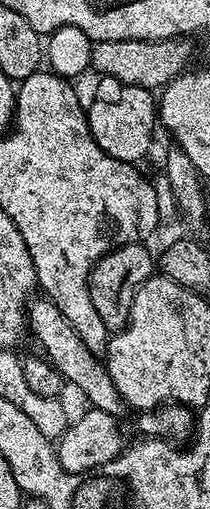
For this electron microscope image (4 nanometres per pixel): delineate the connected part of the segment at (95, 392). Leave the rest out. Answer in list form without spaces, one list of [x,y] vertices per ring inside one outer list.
[[[36,297],[29,302],[26,308],[26,327],[34,338],[40,342],[43,358],[58,369],[65,384],[77,387],[89,400],[91,406],[102,409],[106,413],[120,417],[126,411],[124,398],[118,393],[114,381],[110,377],[108,368],[103,358],[95,359],[90,348],[84,344],[84,339],[79,335],[77,324],[66,321],[66,317],[47,297]]]

